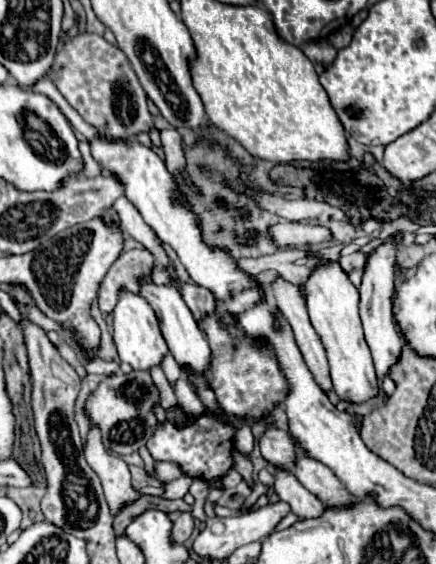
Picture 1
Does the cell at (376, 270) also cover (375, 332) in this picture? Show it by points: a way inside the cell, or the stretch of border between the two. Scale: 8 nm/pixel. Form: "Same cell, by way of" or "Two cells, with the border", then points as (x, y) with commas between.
Same cell, by way of (376, 294)

